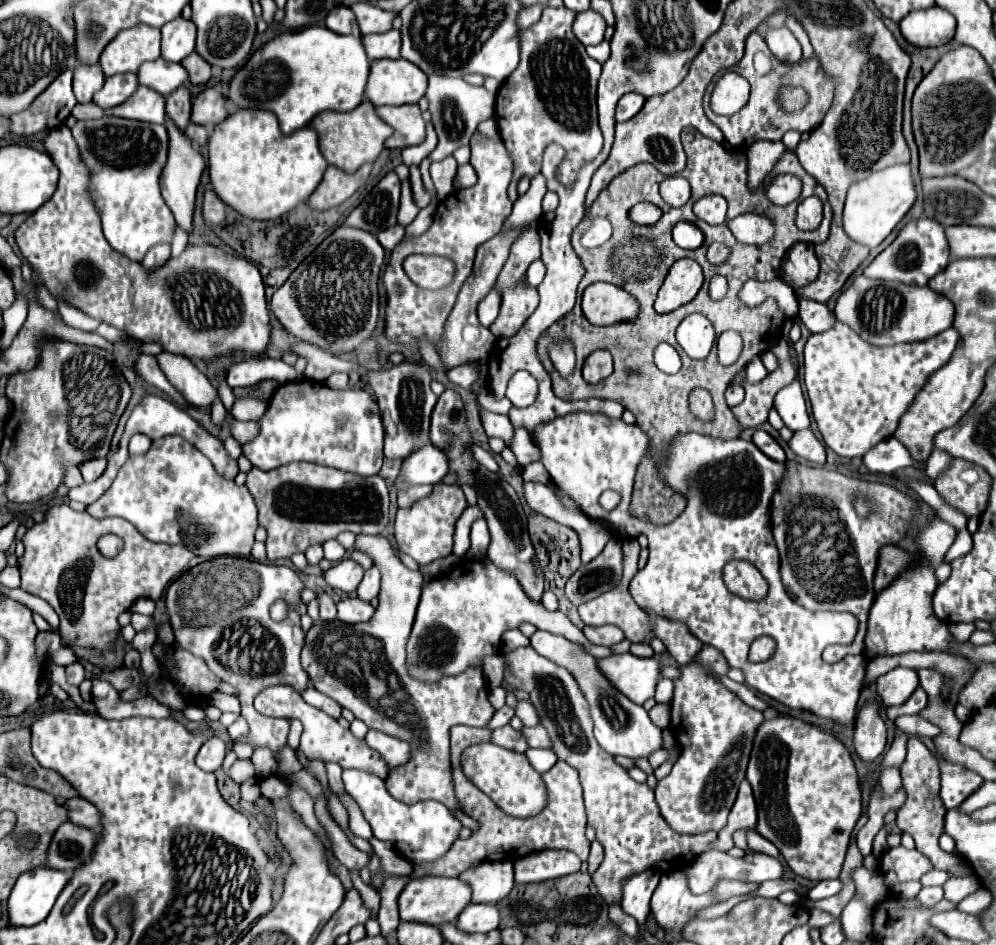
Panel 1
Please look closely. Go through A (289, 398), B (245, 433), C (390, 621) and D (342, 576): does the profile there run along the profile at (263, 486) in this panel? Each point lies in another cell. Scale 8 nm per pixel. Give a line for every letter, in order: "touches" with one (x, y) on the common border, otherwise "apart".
A: touches (316, 463)
B: apart
C: touches (368, 534)
D: apart

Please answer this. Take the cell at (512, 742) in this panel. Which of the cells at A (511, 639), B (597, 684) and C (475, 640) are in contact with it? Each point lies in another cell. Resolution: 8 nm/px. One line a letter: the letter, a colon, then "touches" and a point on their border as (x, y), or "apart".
A: apart
B: apart
C: apart

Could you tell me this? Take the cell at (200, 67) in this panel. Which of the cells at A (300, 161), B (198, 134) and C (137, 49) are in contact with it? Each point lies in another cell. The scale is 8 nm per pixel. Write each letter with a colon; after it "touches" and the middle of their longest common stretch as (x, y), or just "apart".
A: apart
B: apart
C: apart

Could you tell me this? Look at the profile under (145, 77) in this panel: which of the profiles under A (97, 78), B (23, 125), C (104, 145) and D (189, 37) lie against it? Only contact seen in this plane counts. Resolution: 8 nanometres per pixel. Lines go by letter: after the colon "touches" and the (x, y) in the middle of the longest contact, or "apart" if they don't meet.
A: apart
B: apart
C: apart
D: touches (170, 61)

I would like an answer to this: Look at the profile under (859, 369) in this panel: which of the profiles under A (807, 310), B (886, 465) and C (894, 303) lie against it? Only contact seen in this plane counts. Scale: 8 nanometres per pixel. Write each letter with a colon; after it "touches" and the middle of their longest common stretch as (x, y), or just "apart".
A: touches (825, 330)
B: touches (875, 445)
C: touches (891, 344)

